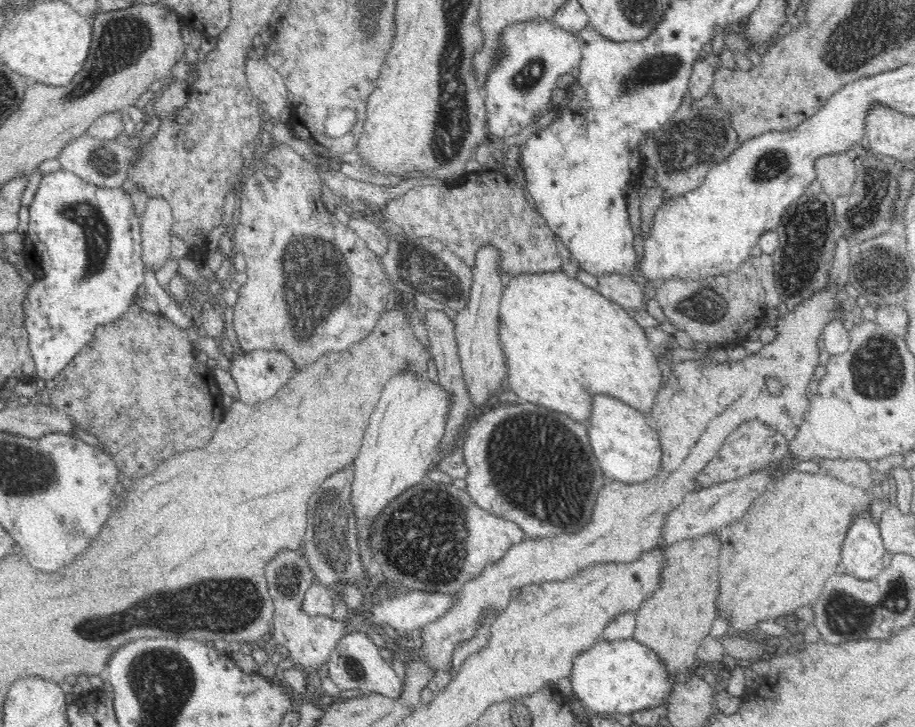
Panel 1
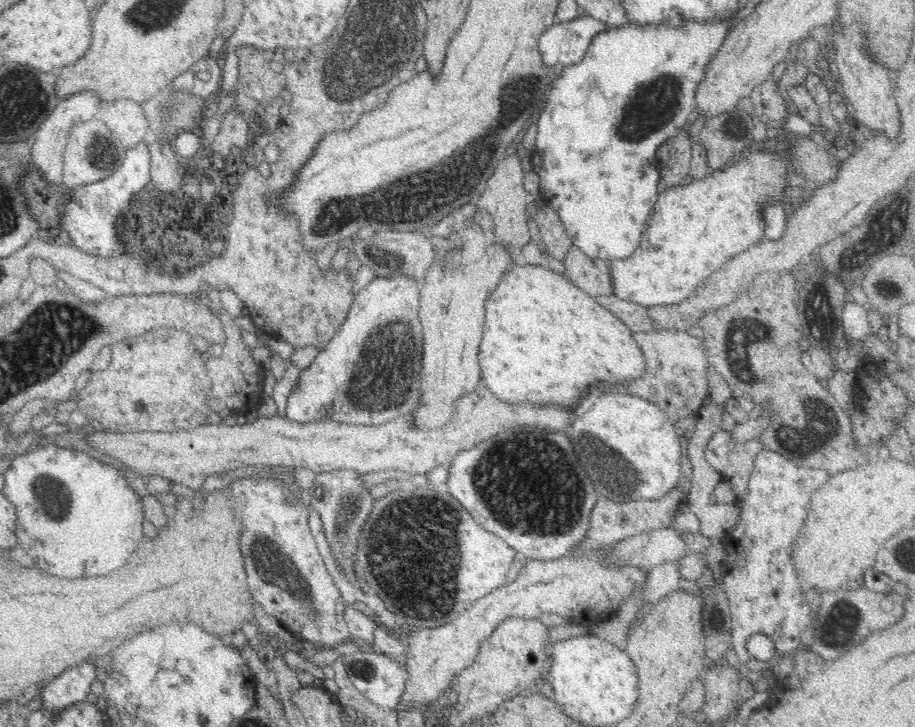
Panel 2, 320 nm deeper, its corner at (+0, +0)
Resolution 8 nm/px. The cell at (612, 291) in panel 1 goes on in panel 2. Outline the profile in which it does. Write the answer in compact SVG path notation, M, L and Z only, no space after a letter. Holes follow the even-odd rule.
M570 248L565 255L566 271L565 275L574 282L578 288L584 292L596 296L610 296L614 294L612 284L612 273L608 268L608 262L604 260L592 260L584 256L578 248Z

